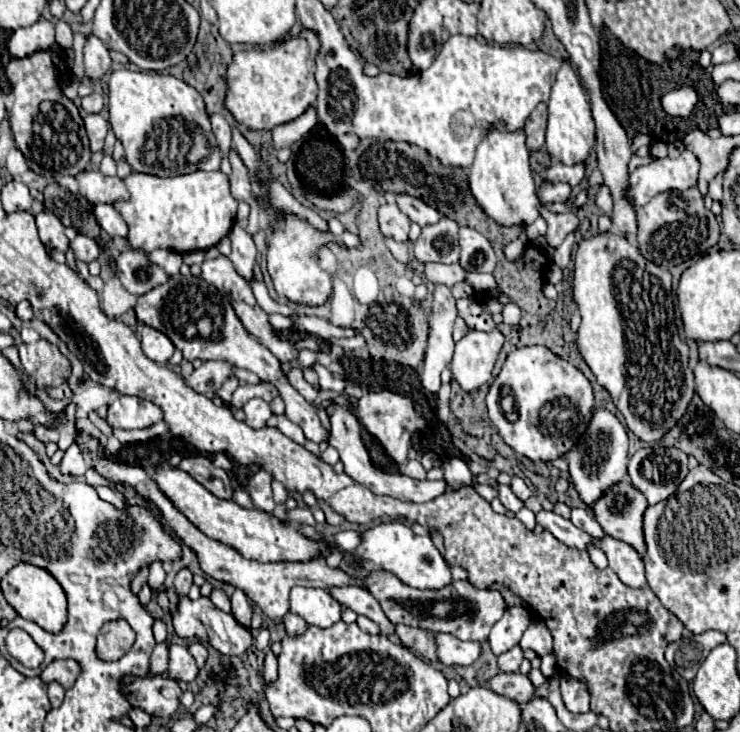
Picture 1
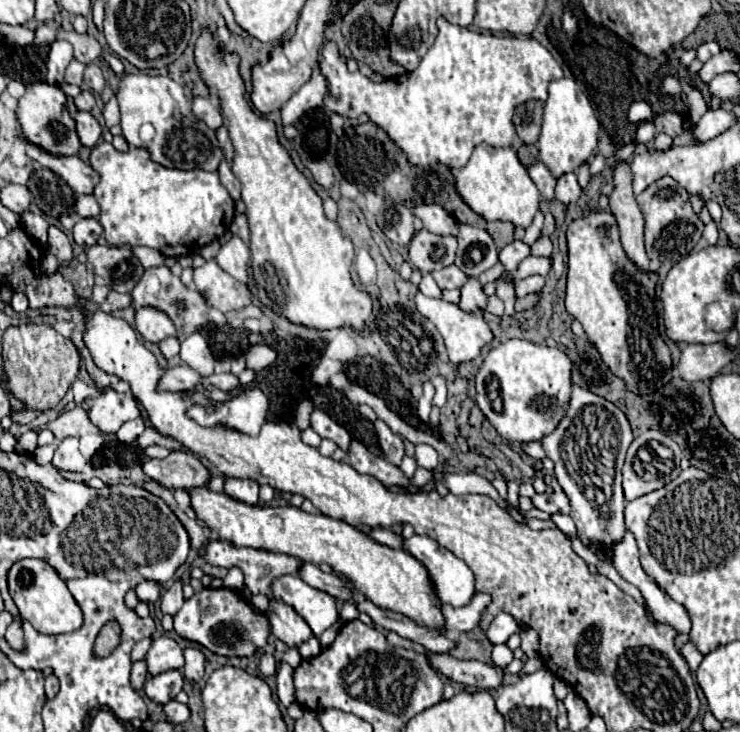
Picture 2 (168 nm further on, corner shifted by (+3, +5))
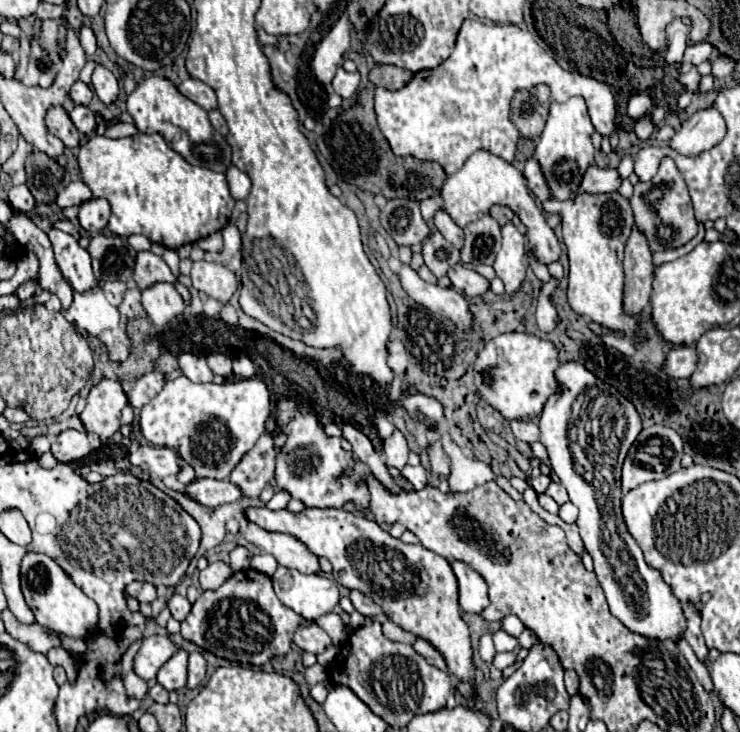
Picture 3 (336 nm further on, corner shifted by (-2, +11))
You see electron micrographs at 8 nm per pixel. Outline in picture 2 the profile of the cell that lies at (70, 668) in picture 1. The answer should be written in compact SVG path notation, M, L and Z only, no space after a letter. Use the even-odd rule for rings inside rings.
M109 620L103 624L95 643L93 651L96 656L105 658L109 656L121 642L121 624L117 620Z

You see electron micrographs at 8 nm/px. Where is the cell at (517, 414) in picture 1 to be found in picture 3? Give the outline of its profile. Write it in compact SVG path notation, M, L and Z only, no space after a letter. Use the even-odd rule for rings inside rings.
M508 332L508 334L500 334L492 340L486 342L486 346L478 352L478 358L474 362L474 374L476 374L476 388L478 394L492 406L496 408L504 418L508 420L530 420L540 416L544 402L548 400L548 396L552 394L552 390L556 388L556 378L554 372L560 366L558 362L558 352L554 348L552 342L548 340L540 340L534 334L522 334L522 332Z

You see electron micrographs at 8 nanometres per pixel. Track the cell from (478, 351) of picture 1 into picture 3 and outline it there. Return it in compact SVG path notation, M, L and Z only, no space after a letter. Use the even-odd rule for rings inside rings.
M402 264L398 272L400 284L406 290L406 294L416 300L418 304L426 306L428 310L442 314L444 318L452 320L460 330L472 328L472 312L466 302L466 298L452 290L452 288L440 288L438 284L424 282L416 270L412 270L408 264Z

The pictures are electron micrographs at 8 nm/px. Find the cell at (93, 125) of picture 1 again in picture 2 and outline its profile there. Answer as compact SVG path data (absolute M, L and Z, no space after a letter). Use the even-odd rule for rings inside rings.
M77 112L75 122L77 122L77 134L81 144L87 148L93 148L101 138L101 126L97 118L93 118L91 112Z

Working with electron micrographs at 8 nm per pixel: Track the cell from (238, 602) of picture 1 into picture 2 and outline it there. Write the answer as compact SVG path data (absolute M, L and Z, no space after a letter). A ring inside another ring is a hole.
M231 568L229 574L223 580L223 586L227 586L229 590L241 590L243 588L243 574L239 568Z

